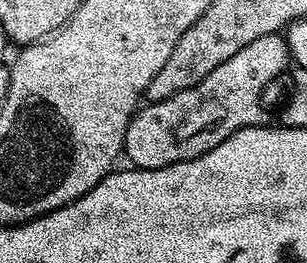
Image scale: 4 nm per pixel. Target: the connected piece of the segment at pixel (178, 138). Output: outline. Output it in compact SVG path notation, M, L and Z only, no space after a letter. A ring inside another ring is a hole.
M281 34L259 37L252 45L244 45L240 53L212 69L192 89L176 93L168 101L139 106L126 130L125 158L130 158L135 168L160 169L200 157L240 129L267 126L262 90L291 63L290 50Z

